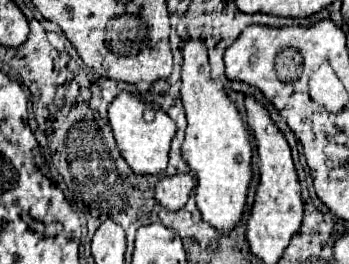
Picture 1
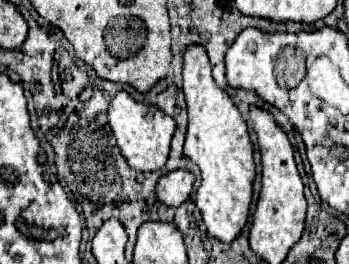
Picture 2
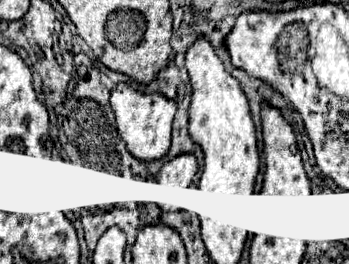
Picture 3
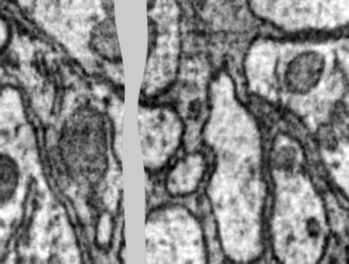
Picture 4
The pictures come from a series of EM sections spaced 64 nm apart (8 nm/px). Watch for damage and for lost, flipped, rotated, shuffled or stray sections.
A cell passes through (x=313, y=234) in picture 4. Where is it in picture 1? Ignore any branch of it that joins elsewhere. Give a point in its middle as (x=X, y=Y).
(x=277, y=214)

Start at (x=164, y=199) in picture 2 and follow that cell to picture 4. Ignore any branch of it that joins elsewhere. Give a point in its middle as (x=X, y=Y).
(x=184, y=177)

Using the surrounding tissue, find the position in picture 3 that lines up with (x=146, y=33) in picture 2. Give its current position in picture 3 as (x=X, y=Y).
(x=147, y=25)

